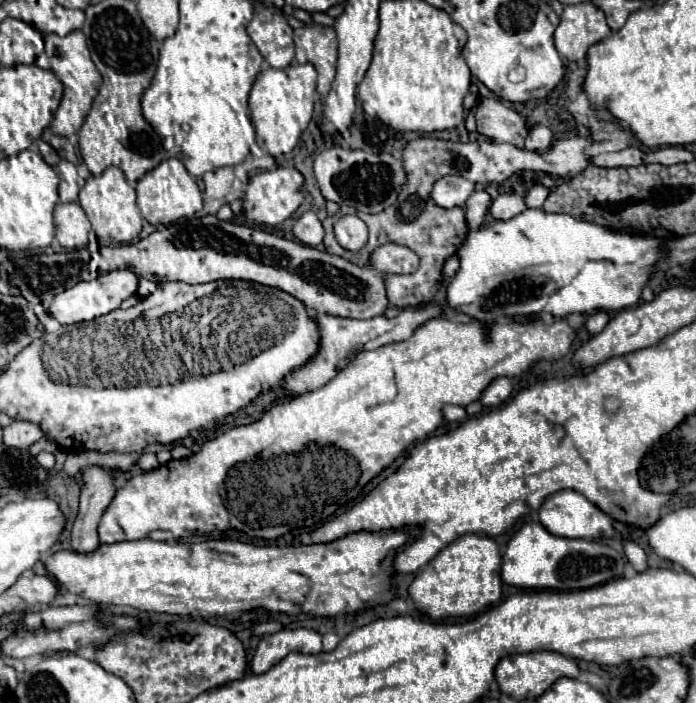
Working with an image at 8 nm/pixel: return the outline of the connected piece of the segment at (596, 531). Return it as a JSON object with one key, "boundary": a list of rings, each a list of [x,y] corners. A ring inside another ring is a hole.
{"boundary":[[[559,490],[551,494],[543,506],[539,508],[539,520],[551,534],[563,536],[563,538],[587,538],[587,540],[601,540],[601,538],[613,538],[617,530],[613,528],[613,518],[603,514],[595,504],[591,504],[583,494],[575,490]]]}

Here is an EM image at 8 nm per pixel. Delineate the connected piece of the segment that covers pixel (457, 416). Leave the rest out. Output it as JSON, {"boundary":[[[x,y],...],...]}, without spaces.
{"boundary":[[[447,404],[447,406],[443,406],[443,418],[445,418],[447,422],[463,422],[463,420],[467,418],[467,412],[465,412],[465,408],[461,408],[461,406]]]}

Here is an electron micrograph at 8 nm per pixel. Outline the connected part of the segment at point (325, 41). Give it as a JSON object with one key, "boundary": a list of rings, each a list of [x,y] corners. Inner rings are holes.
{"boundary":[[[303,26],[295,30],[295,60],[299,64],[311,62],[319,74],[317,92],[327,96],[331,90],[331,82],[335,78],[337,64],[337,36],[333,28],[325,26]]]}

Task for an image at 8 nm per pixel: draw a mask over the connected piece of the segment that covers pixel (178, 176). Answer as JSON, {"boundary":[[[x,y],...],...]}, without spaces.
{"boundary":[[[177,158],[163,160],[157,168],[147,172],[139,180],[135,188],[135,202],[137,202],[137,208],[141,210],[141,216],[151,224],[157,224],[157,222],[169,224],[179,218],[193,216],[195,212],[203,208],[201,190],[197,186],[197,180],[191,174],[187,174],[185,166]]]}

